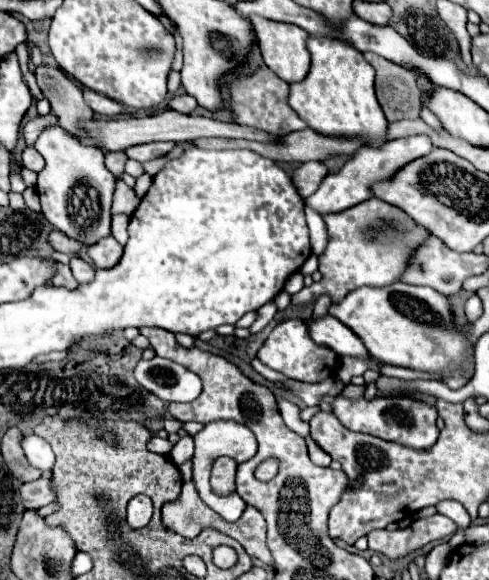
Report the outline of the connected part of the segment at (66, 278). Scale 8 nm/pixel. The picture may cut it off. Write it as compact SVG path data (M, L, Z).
M46 260L54 266L54 278L52 278L52 284L56 286L66 286L66 288L74 288L78 286L78 282L74 280L72 272L70 272L70 266L68 264L62 264L62 262L56 262L56 260Z

